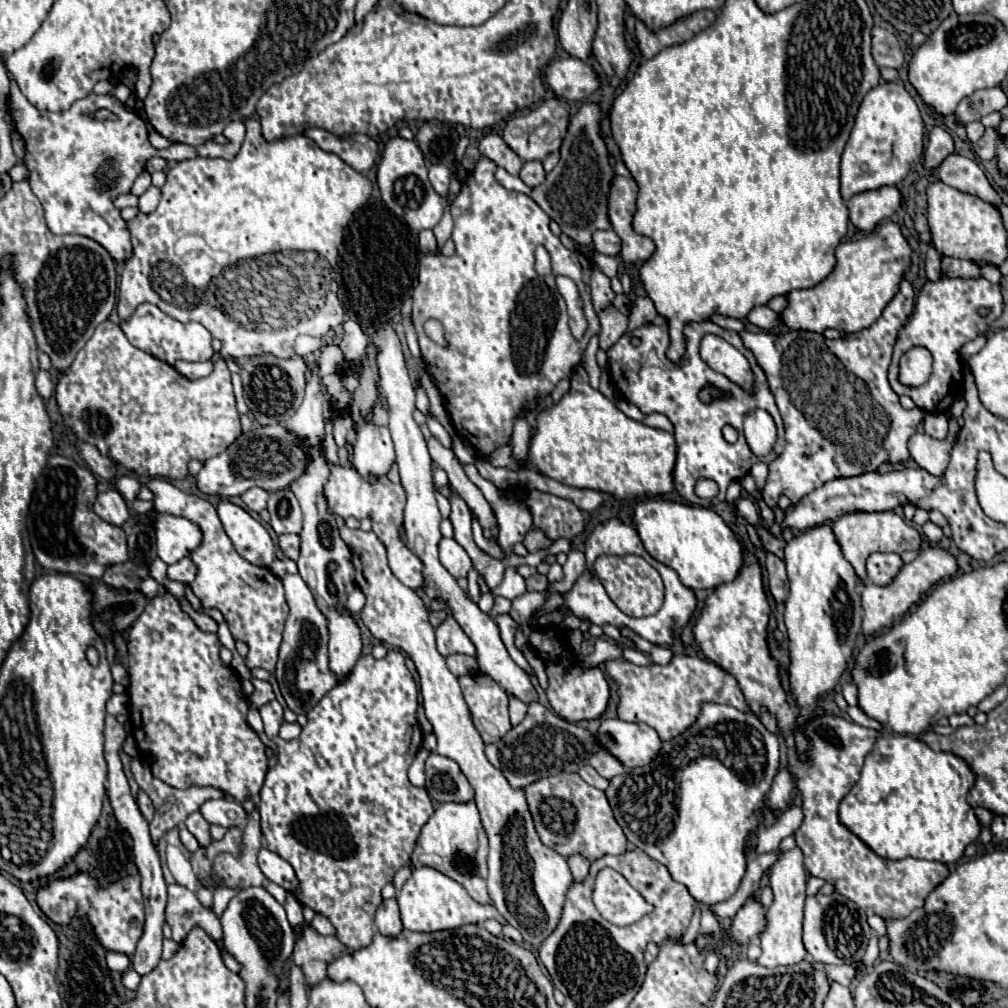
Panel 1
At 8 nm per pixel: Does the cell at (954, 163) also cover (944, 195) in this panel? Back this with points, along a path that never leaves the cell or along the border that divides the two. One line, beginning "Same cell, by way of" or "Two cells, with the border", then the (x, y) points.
Two cells, with the border (936, 176), (945, 184), (953, 186), (953, 188), (961, 192), (978, 196), (981, 200), (996, 205)

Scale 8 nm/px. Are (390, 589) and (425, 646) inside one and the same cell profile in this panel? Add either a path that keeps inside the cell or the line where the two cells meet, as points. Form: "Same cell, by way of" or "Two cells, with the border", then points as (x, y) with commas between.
Same cell, by way of (420, 643)

